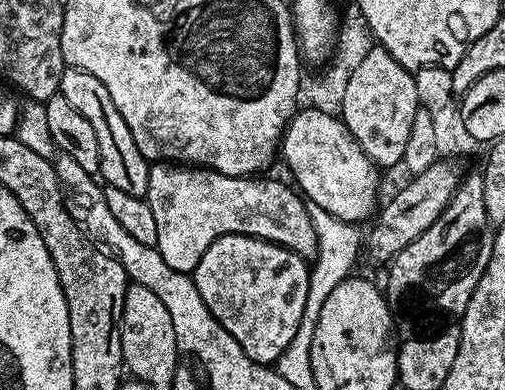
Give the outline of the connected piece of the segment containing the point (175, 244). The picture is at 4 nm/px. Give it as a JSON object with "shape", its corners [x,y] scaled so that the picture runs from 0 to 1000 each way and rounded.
{"shape":[[[307,415],[293,444],[285,508],[301,536],[301,556],[309,556],[311,638],[325,672],[376,705],[420,618],[438,603],[493,600],[533,623],[552,623],[602,667],[628,662],[626,577],[618,577],[608,513],[572,467],[519,456],[527,454],[438,449],[412,428]]]}

